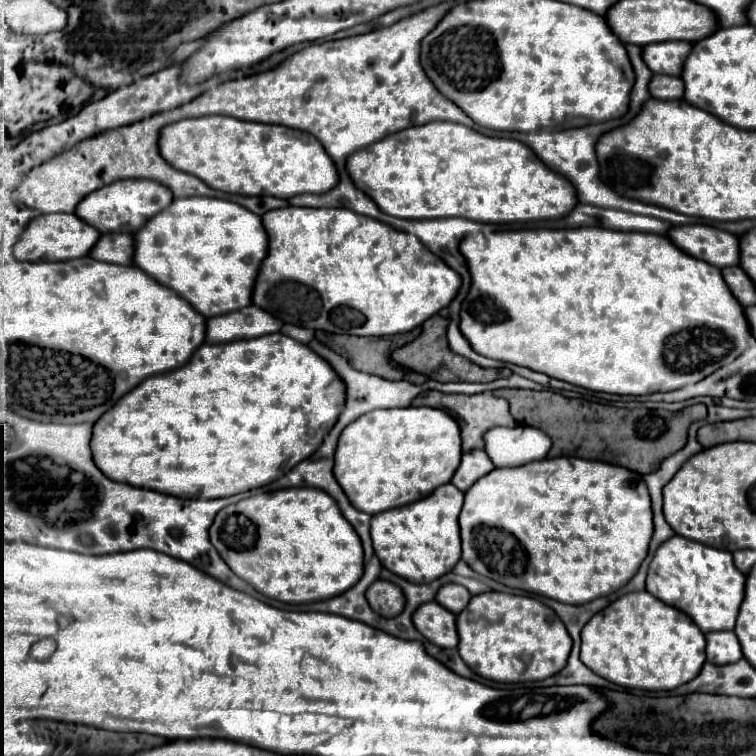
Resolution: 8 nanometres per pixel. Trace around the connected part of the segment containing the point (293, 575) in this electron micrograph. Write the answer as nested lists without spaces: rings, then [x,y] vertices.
[[[314,487],[278,489],[224,507],[210,527],[210,541],[240,579],[284,603],[336,597],[364,573],[360,537],[340,515],[336,501]]]

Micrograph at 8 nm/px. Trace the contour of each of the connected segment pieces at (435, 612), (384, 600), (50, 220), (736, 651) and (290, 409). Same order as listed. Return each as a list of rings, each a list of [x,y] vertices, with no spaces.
[[[436,601],[424,603],[414,615],[416,629],[434,645],[442,649],[454,649],[458,645],[456,633],[456,615]]]
[[[376,579],[368,591],[366,591],[366,599],[370,603],[370,607],[380,613],[382,617],[396,617],[402,613],[406,597],[402,593],[402,589],[390,581],[382,581]]]
[[[52,213],[32,219],[20,239],[14,243],[12,251],[18,261],[68,261],[86,257],[98,237],[100,233],[94,227],[88,227],[74,213]]]
[[[734,631],[706,633],[706,661],[708,663],[724,665],[724,663],[736,663],[736,659],[742,659],[742,649]]]
[[[272,333],[256,339],[200,345],[192,359],[170,373],[148,377],[92,427],[92,459],[112,481],[158,493],[218,499],[276,481],[308,459],[344,409],[344,383],[312,349]]]

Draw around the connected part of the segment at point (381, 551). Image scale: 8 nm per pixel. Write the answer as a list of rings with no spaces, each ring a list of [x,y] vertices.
[[[446,483],[420,501],[372,515],[370,535],[380,563],[394,575],[412,583],[430,583],[450,573],[460,561],[458,515],[462,501],[464,493],[452,487],[452,483]]]

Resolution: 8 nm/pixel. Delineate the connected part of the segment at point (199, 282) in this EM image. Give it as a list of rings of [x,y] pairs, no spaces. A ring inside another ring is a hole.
[[[210,197],[174,199],[134,233],[134,243],[134,265],[172,289],[206,319],[252,303],[252,279],[268,251],[268,237],[258,215]]]

